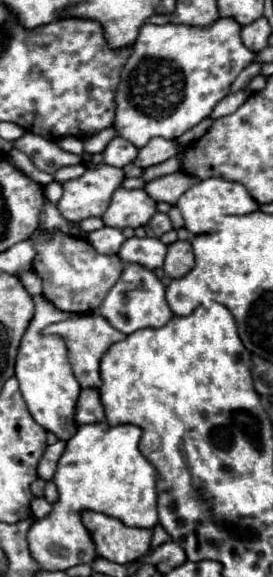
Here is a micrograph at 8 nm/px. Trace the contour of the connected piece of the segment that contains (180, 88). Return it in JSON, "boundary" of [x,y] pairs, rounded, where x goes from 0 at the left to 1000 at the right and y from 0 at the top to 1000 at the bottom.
{"boundary":[[[799,31],[777,45],[659,45],[659,42],[527,42],[484,80],[484,94],[447,118],[447,142],[425,159],[425,208],[418,222],[432,236],[476,243],[498,256],[542,250],[542,243],[593,236],[615,243],[659,239],[681,225],[762,205],[784,184],[842,159],[835,149],[864,132],[923,111],[930,90],[908,87],[879,66],[879,42],[857,31]]]}

